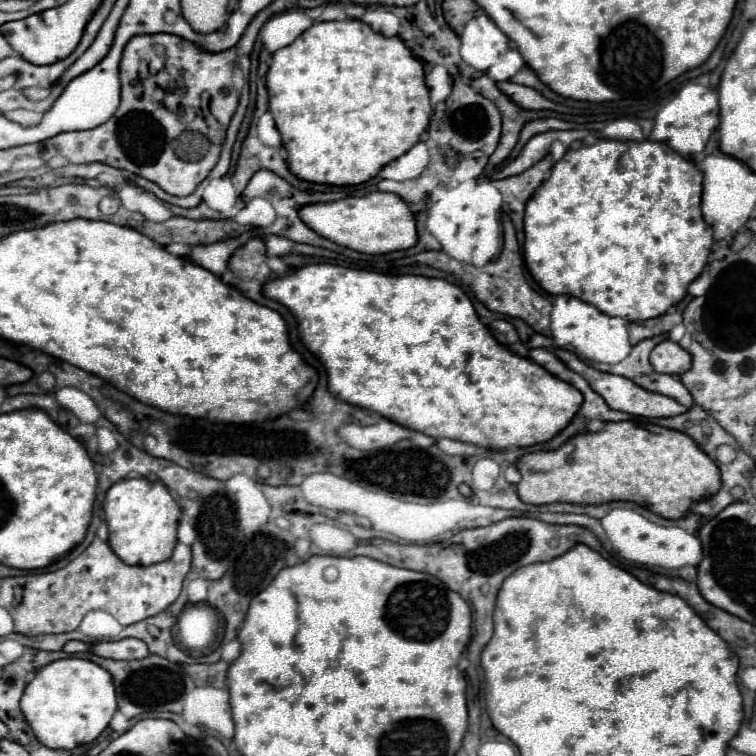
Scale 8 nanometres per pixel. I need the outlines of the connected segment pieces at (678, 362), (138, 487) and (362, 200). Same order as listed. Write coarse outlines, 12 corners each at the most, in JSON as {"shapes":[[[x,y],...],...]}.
{"shapes":[[[672,340],[652,350],[656,372],[680,376],[692,358]],[[162,482],[106,492],[108,544],[122,562],[172,556],[182,510]],[[386,192],[304,204],[338,246],[386,254],[416,244],[408,204]]]}

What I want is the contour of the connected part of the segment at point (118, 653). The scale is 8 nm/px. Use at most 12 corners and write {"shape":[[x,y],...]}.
{"shape":[[138,638],[94,642],[90,652],[112,660],[150,654]]}

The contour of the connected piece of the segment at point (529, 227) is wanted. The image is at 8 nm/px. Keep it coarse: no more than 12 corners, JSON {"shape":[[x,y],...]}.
{"shape":[[666,142],[570,148],[525,206],[550,294],[628,322],[700,276],[702,172]]}

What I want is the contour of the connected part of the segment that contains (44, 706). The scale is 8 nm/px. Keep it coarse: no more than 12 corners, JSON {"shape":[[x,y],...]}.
{"shape":[[82,658],[46,664],[22,714],[48,748],[96,740],[116,712],[112,676]]}

